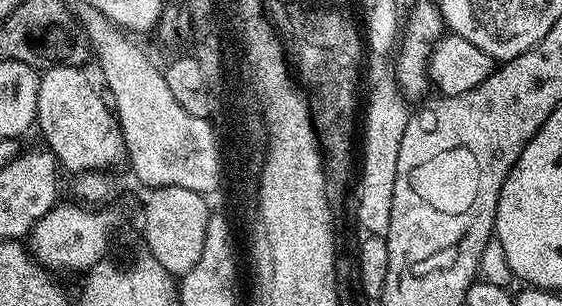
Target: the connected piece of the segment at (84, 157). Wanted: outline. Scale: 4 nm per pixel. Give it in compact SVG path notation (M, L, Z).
M50 66L38 76L38 91L36 92L36 130L42 133L45 145L53 152L58 165L63 171L73 172L106 172L109 166L123 161L126 154L125 140L122 138L121 125L111 103L98 95L96 87L90 83L90 78L82 70L74 66Z

